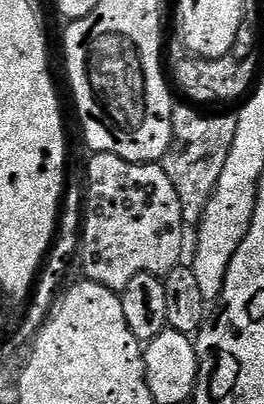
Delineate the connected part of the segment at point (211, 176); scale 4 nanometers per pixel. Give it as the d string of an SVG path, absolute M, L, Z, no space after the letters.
M237 114L210 115L207 119L197 119L194 115L187 119L175 118L174 138L178 141L187 139L187 143L179 151L177 148L167 155L164 166L182 202L183 224L197 225L202 222L202 215L220 181L220 173L224 173L224 161L228 161L228 153L232 153L232 141L236 141L239 130L240 119Z

